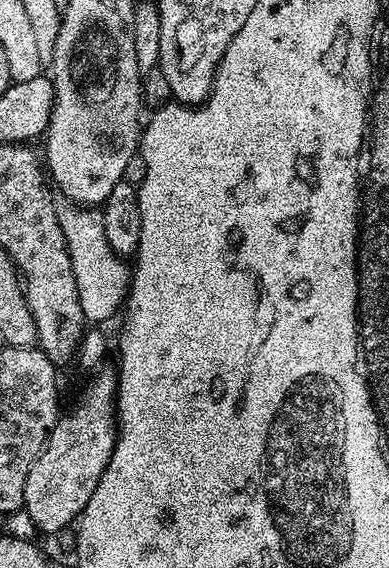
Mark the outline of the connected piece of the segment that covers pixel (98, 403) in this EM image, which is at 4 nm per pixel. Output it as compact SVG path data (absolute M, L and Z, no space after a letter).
M114 365L106 366L92 373L96 374L84 388L79 403L55 423L41 456L33 460L33 468L29 468L29 476L25 478L23 509L27 511L29 520L33 520L40 535L58 535L78 519L85 504L89 504L97 484L101 484L101 476L113 456L113 448L119 435L119 376Z

